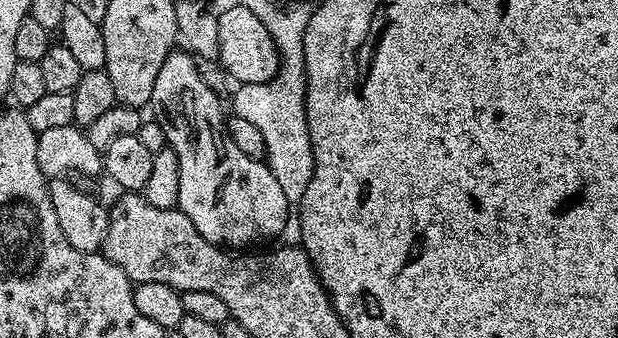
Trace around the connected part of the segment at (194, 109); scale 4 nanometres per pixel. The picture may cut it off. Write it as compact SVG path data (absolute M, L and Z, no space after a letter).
M170 51L155 77L149 107L153 109L152 118L163 129L167 146L179 157L177 207L216 247L245 249L256 244L256 239L283 234L291 205L269 164L247 157L232 141L226 131L227 111L221 108L197 66L190 52Z

